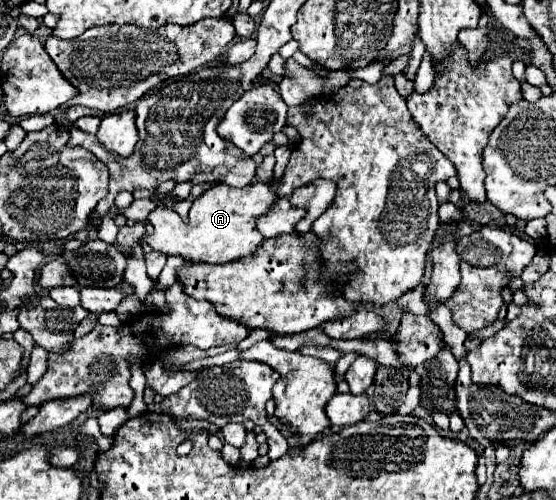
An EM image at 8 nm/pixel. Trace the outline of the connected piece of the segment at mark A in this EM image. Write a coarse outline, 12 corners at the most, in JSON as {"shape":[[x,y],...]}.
{"shape":[[265,182],[217,184],[187,218],[155,208],[147,244],[227,264],[265,240],[257,218],[277,194]]}

